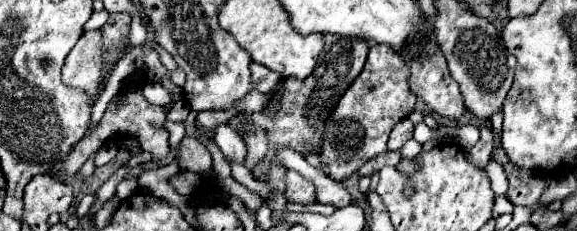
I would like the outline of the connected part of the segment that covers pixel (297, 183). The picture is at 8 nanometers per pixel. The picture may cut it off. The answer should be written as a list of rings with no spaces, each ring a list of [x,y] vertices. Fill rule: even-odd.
[[[287,171],[285,173],[285,183],[287,183],[287,189],[285,189],[285,197],[293,203],[301,203],[301,205],[309,205],[315,201],[317,197],[317,189],[311,181],[307,181],[303,175],[299,175],[297,171]]]

